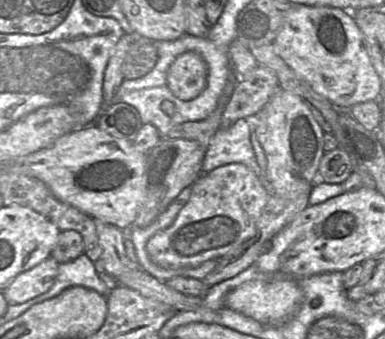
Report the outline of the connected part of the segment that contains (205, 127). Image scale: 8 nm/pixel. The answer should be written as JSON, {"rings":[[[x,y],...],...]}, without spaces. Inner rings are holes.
{"rings":[[[231,71],[224,93],[218,100],[217,108],[209,117],[204,120],[181,123],[172,128],[167,136],[163,138],[193,140],[207,150],[211,138],[220,128],[222,113],[225,110],[236,83],[236,73]]]}

